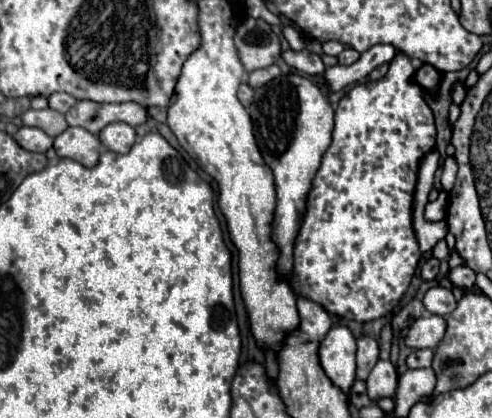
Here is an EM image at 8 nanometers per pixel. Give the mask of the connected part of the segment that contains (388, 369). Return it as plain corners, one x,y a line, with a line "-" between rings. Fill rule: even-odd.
377,361
373,371
367,377
367,395
371,401
379,401
383,397
395,397
397,391
397,371
391,361

